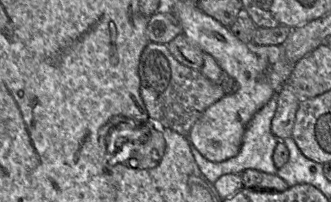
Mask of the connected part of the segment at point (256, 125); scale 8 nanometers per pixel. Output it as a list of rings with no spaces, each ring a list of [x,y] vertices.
[[[277,94],[272,97],[249,121],[245,128],[242,145],[239,153],[222,162],[207,160],[191,143],[190,149],[203,175],[214,184],[216,180],[225,174],[242,174],[247,169],[256,169],[275,175],[278,168],[273,161],[273,153],[278,143],[278,138],[271,131],[271,123],[277,109]]]

